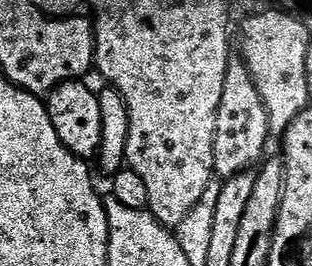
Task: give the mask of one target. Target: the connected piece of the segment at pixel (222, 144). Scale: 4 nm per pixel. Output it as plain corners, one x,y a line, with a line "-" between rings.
240,60
229,61
222,87
222,101
218,104
218,124
214,128
215,177
225,180
255,167
265,157
268,138
268,109
254,80
248,75
247,66

